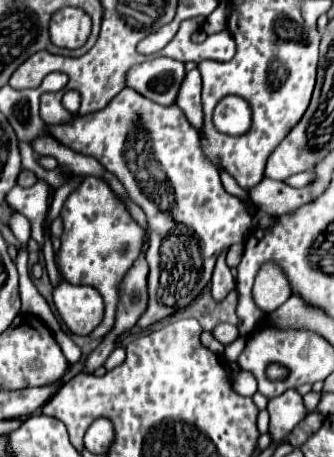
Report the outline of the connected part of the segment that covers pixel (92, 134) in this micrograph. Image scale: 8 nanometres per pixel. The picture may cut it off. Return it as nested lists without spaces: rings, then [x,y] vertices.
[[[125,88],[103,110],[91,114],[78,114],[80,96],[75,90],[65,92],[62,104],[72,113],[73,118],[65,124],[51,124],[51,136],[75,152],[95,156],[109,172],[113,172],[123,182],[131,200],[139,204],[147,214],[151,234],[151,246],[147,250],[149,308],[137,322],[139,328],[147,328],[175,314],[179,308],[189,306],[201,294],[201,290],[211,282],[213,266],[219,252],[231,244],[245,240],[251,230],[253,216],[239,198],[229,196],[225,192],[219,178],[219,170],[215,168],[215,164],[211,164],[211,160],[207,160],[207,156],[203,156],[203,150],[199,148],[197,130],[189,124],[189,120],[175,104],[155,104],[153,100],[147,100],[131,88]]]

